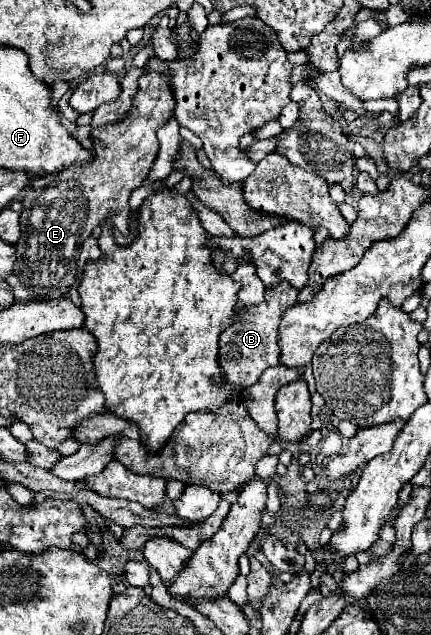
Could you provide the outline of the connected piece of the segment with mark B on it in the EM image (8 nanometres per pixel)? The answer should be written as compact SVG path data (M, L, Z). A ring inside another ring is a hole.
M278 283L266 289L266 299L256 305L240 311L234 317L234 323L220 335L220 367L226 373L226 381L232 383L232 399L238 401L242 393L258 381L264 369L278 365L280 347L278 347L278 325L282 321L282 313L296 303L298 289L290 283Z

